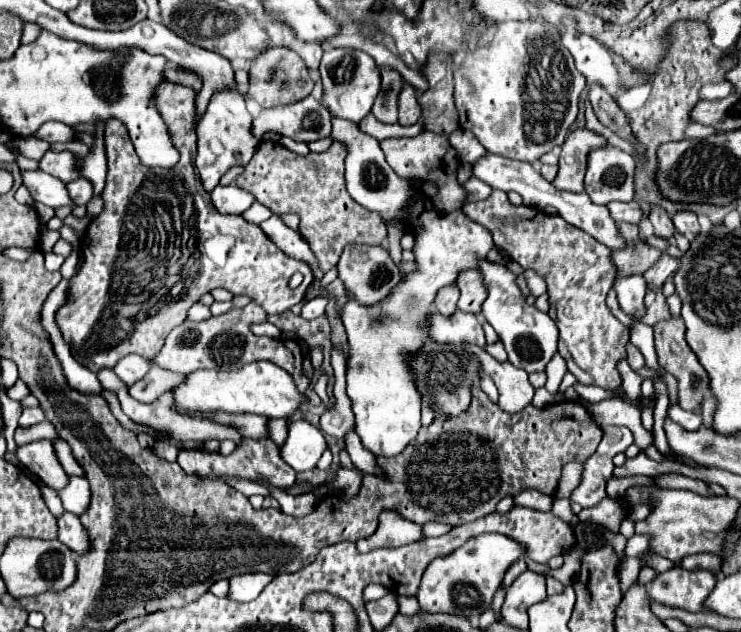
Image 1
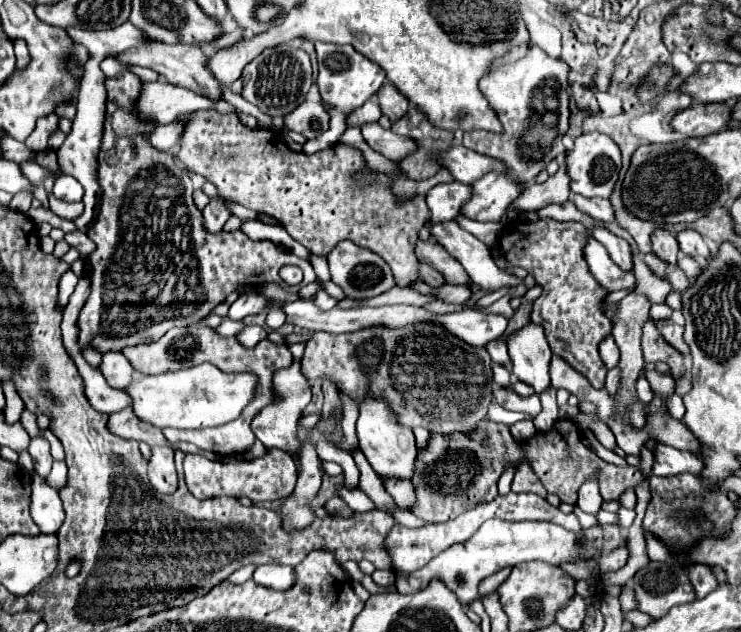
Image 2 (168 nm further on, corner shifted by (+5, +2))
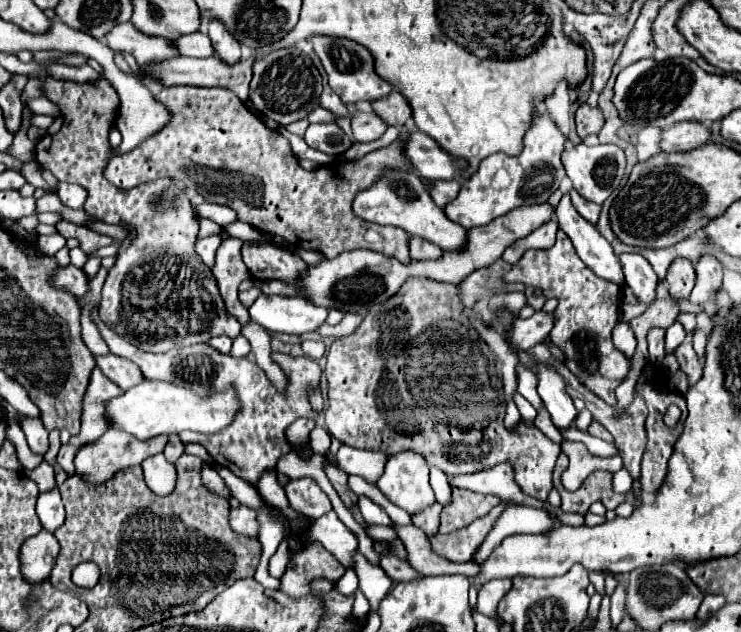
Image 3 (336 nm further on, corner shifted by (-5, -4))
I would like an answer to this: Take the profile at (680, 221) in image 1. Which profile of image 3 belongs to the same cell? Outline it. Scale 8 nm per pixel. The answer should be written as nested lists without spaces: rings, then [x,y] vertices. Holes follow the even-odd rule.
[[[703,254],[695,266],[695,272],[697,272],[697,284],[695,284],[689,300],[693,304],[703,304],[705,312],[711,316],[717,312],[717,306],[713,304],[711,296],[721,288],[723,266],[715,256]]]

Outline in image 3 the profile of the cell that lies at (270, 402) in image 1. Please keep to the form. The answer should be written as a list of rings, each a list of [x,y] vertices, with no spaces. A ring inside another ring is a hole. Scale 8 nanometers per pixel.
[[[143,380],[141,384],[129,388],[123,396],[107,402],[107,418],[115,424],[115,428],[127,430],[139,440],[147,440],[159,434],[179,434],[183,430],[215,434],[227,428],[235,420],[239,410],[241,402],[233,388],[213,392],[207,396],[197,396],[193,390],[185,386],[177,386],[173,382],[163,380]]]

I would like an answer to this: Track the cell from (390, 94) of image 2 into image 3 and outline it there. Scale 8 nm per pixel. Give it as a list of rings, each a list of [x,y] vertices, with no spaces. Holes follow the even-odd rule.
[[[393,90],[387,98],[381,98],[381,100],[375,100],[371,102],[375,114],[389,126],[397,126],[401,128],[411,116],[413,116],[413,110],[407,102],[407,98],[399,92],[399,90]]]

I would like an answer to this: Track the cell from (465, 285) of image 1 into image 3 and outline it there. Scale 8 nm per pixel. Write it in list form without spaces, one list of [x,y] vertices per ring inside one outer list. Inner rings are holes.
[[[411,236],[409,252],[411,252],[411,260],[437,260],[443,256],[443,250],[439,246],[415,236]]]

